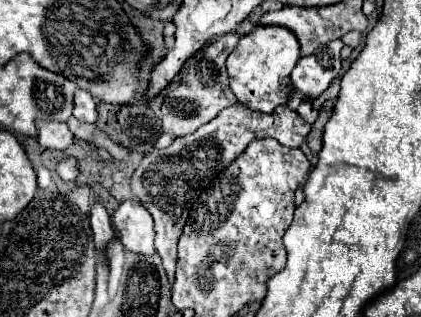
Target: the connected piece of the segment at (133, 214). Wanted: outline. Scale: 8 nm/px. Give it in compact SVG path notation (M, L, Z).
M125 201L113 213L115 229L119 231L119 239L125 249L141 255L155 253L153 249L153 217L139 201Z

